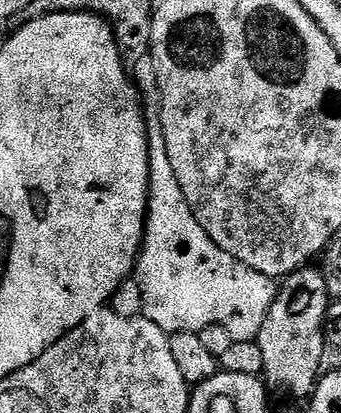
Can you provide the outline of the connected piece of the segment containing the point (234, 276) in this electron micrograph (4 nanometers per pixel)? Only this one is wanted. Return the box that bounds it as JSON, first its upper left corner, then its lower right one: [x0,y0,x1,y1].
[134,54,278,342]

